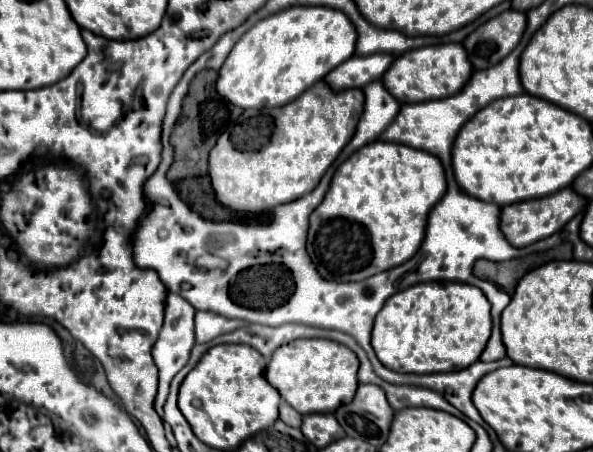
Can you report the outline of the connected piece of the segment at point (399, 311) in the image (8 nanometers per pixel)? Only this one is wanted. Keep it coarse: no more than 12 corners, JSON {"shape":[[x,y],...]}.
{"shape":[[417,283],[375,317],[373,349],[401,373],[459,371],[491,335],[467,283]]}

